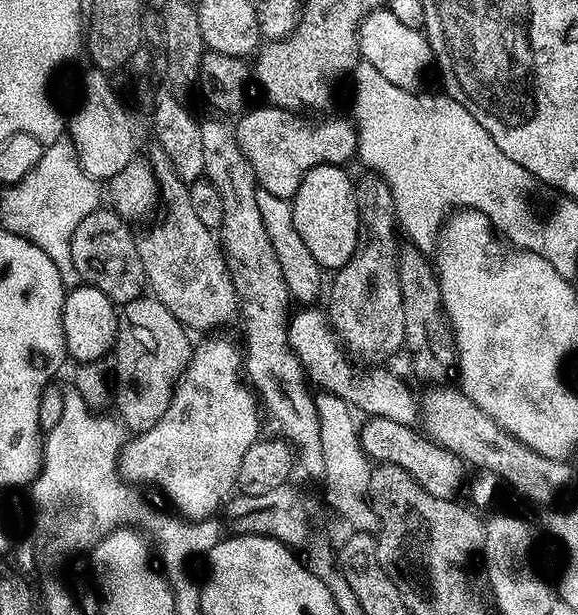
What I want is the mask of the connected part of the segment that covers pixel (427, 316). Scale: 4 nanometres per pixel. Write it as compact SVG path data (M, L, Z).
M414 253L407 261L400 262L400 294L403 295L405 347L413 353L411 365L414 375L426 386L444 384L457 360L457 343L452 326L444 313L441 284L434 268Z

